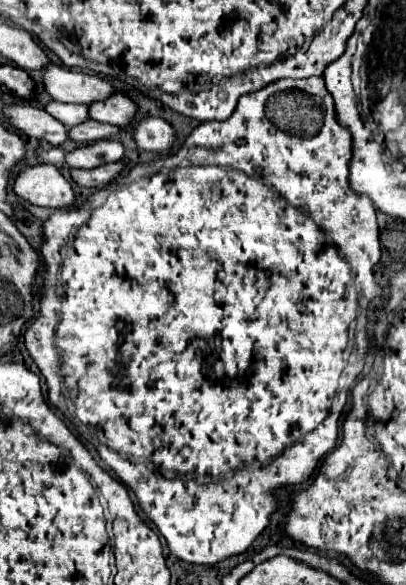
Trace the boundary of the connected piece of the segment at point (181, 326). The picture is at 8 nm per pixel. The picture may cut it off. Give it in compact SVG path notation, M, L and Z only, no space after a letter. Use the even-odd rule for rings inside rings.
M306 78L306 80L276 80L276 82L272 82L272 84L270 84L270 86L266 86L266 88L262 88L262 90L256 90L256 92L250 92L250 94L242 94L242 98L238 98L238 104L236 104L236 110L234 110L234 112L232 112L232 116L230 116L230 118L228 118L228 120L224 120L224 122L206 122L206 124L200 124L200 126L198 126L198 128L194 128L194 130L192 130L192 134L190 134L190 136L188 136L188 138L186 138L186 140L184 140L184 144L182 144L182 146L180 146L180 150L178 150L178 152L176 152L176 154L172 154L172 156L168 156L168 158L164 158L164 160L156 160L156 162L146 162L146 164L136 164L136 166L134 166L134 168L130 168L130 170L128 170L128 172L126 172L126 174L122 174L122 176L118 176L118 178L116 178L116 182L110 182L110 184L108 184L108 186L106 186L106 190L104 190L104 192L106 192L106 202L104 202L104 204L102 204L102 206L98 206L98 208L94 208L94 210L92 210L92 214L90 214L90 220L88 220L88 212L80 212L80 210L56 210L56 212L54 212L54 214L52 214L52 216L48 216L48 218L46 218L46 220L44 220L44 222L42 222L42 238L44 238L44 236L46 236L46 240L42 240L42 244L40 244L40 250L38 250L38 252L40 252L40 256L42 256L42 264L46 264L46 272L44 272L44 282L42 282L42 286L40 286L40 290L38 290L38 292L40 292L40 316L38 316L38 318L36 318L36 320L34 320L34 324L30 324L30 326L28 326L28 330L26 330L26 334L24 334L24 342L26 342L26 350L28 350L28 354L30 354L30 356L32 356L32 360L34 360L34 362L36 362L36 366L38 366L38 368L40 368L40 372L42 372L42 376L44 376L44 378L46 378L46 379L47 379L47 385L48 385L48 399L49 399L49 403L50 403L50 405L53 405L53 404L54 404L54 405L58 405L58 406L61 406L61 407L63 407L63 402L62 402L62 393L61 393L61 392L60 392L60 390L59 390L59 385L60 385L60 381L56 381L56 378L55 378L55 379L54 379L54 378L52 378L52 377L51 377L51 378L50 378L50 377L49 377L49 378L48 378L48 377L46 377L46 376L48 376L48 375L47 375L47 374L52 374L52 367L56 367L56 350L60 350L60 354L62 354L62 374L64 374L64 384L66 384L66 388L68 388L68 392L70 392L70 394L72 394L72 400L74 400L74 416L76 416L76 420L78 420L78 422L80 422L80 424L82 424L82 426L88 426L88 428L92 428L92 430L94 430L94 434L96 434L96 438L98 438L98 440L100 440L100 442L102 442L102 444L104 444L104 446L100 446L100 448L98 448L98 454L100 454L100 458L102 458L102 460L104 460L104 462L106 462L106 464L108 464L108 466L110 466L110 470L112 470L112 472L114 472L114 474L116 474L116 476L118 476L118 480L122 480L122 484L124 484L124 486L128 486L128 490L129 490L129 494L130 494L130 500L132 500L132 504L134 504L134 508L136 508L136 512L138 512L138 516L140 516L140 520L142 520L142 522L145 522L145 519L144 519L144 516L146 516L146 518L148 518L148 520L150 520L150 522L151 522L151 523L152 523L152 524L153 524L153 525L154 525L154 526L155 526L155 528L153 528L153 527L150 527L150 528L151 528L151 529L152 529L152 530L154 530L154 532L156 532L156 533L157 533L157 534L158 534L158 536L159 536L159 539L160 539L160 537L162 537L162 538L163 538L163 539L164 539L164 540L165 540L165 541L166 541L166 544L167 544L167 547L166 547L166 549L163 549L163 552L162 552L162 554L163 554L163 556L164 556L164 552L166 552L166 554L170 554L170 556L172 556L172 558L176 558L176 560L178 560L178 558L182 558L182 560L184 560L184 562L190 562L190 564L216 564L216 562L220 562L220 560L226 560L226 558L230 558L230 556L234 556L234 554L242 554L242 552L246 552L246 550L248 550L248 548L250 548L250 546L252 546L252 542L254 542L254 540L256 540L256 538L258 538L258 536L260 536L260 532L262 532L262 530L264 530L264 528L266 528L266 526L268 526L268 524L270 524L270 516L272 516L272 514L274 514L274 512L276 512L276 510L278 510L278 496L276 496L276 492L278 492L278 490L280 490L280 488L284 488L284 486L298 486L298 484L302 484L302 482L306 482L306 480L308 480L308 478L310 478L310 476L312 476L312 472L314 472L314 470L316 470L316 466L318 466L318 462L320 462L320 460L322 460L322 458L324 458L324 456L326 456L326 454L328 454L328 452L330 452L330 450L332 450L332 448L334 448L334 446L336 446L336 440L338 440L338 418L340 418L340 416L342 416L342 410L344 410L344 406L346 406L346 400L348 400L348 397L349 397L349 395L350 395L350 392L351 392L351 390L352 390L352 386L354 386L354 385L355 385L355 383L356 383L356 380L357 380L357 378L358 378L358 376L359 376L359 375L360 375L360 373L362 373L362 371L363 371L363 368L364 368L364 358L365 358L365 357L366 357L366 356L367 356L367 355L368 355L368 354L369 354L369 353L370 353L370 352L371 352L371 350L372 350L372 346L371 346L371 345L370 345L370 342L369 342L369 338L370 338L370 334L369 334L369 332L370 332L370 330L369 330L369 329L368 329L368 328L364 328L364 329L361 329L361 330L360 330L360 331L359 331L359 332L358 332L358 333L357 333L357 334L356 334L356 328L358 328L358 316L360 316L360 314L362 314L362 306L364 306L364 310L368 310L368 306L370 306L370 304L372 304L372 300L374 300L374 298L380 298L380 292L378 292L378 288L380 288L380 286L378 286L378 284L376 284L376 280L374 280L374 266L378 266L378 264L380 264L380 242L378 242L378 224L376 224L376 210L374 210L374 206L370 206L370 200L368 200L368 198L356 198L356 194L354 194L354 192L352 192L352 190L350 190L350 188L348 188L348 170L346 170L346 162L350 162L350 134L346 134L346 130L342 130L342 126L338 126L338 124L336 124L336 118L334 118L334 102L332 102L332 98L330 98L330 92L328 92L328 90L326 90L326 86L324 86L324 78ZM70 234L74 234L74 240L72 240L72 244L70 244L70 248L68 248L68 250L66 250L66 252L64 252L64 260L62 260L62 266L60 266L60 246L62 246L62 244L64 244L64 242L68 242L68 238L70 238ZM60 300L62 300L62 306L82 306L82 310L86 310L86 314L98 314L98 318L102 318L102 338L90 338L90 334L78 334L78 338L58 338L58 348L56 348L56 346L55 346L55 344L56 344L56 341L55 341L55 336L54 336L54 326L56 326L56 324L58 324L58 310L60 310ZM356 348L357 348L357 352L358 352L358 358L354 358L354 360L353 360L353 361L352 361L352 362L353 362L353 363L352 363L352 364L350 364L350 365L349 365L349 366L348 366L348 362L350 362L350 356L352 356L352 354L354 354L354 350L356 350ZM162 434L186 434L186 438L162 438ZM124 454L128 454L128 456L134 456L134 458L144 458L144 460L148 460L148 462L150 462L150 464L152 464L152 466L154 466L154 468L156 468L156 470L160 470L160 472L162 472L162 474L168 474L168 472L174 472L174 474L176 474L176 476L178 476L178 477L165 477L165 478L164 478L164 476L162 476L162 474L160 474L160 472L156 472L156 470L150 470L150 468L146 468L146 466L144 466L144 464L136 464L136 462L130 462L130 460L128 460L128 456L124 456ZM254 462L258 462L258 464L266 464L266 462L270 462L270 464L268 464L268 466L264 466L264 468L260 468L260 470L242 470L242 472L238 472L238 470L240 470L240 468L242 468L242 466L244 466L244 464L254 464ZM206 478L222 478L222 480L216 480L216 482L210 482L210 484L202 484L202 486L196 486L196 484L194 484L194 482L187 482L187 481L188 481L188 480L194 480L194 481L195 481L195 480L206 480Z

